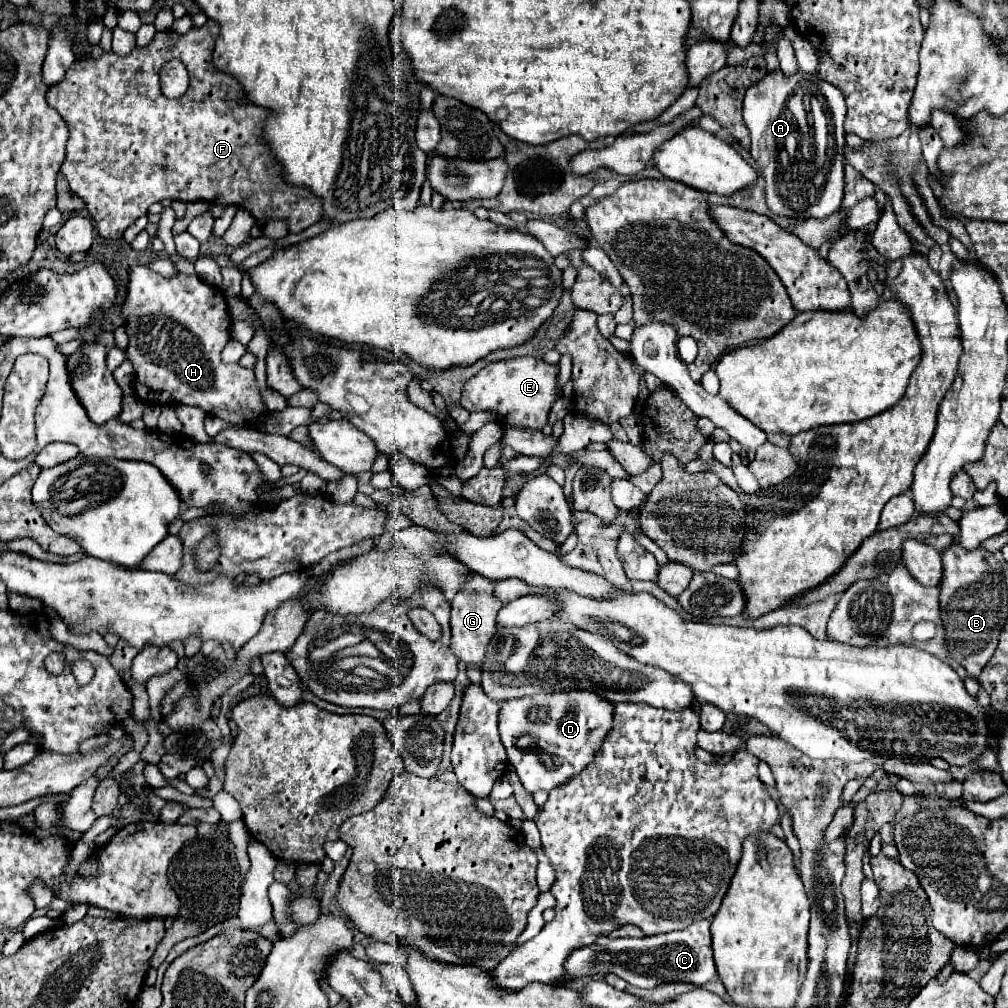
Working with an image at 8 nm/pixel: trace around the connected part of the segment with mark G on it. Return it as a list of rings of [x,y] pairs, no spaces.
[[[474,576],[472,584],[464,588],[464,592],[458,592],[452,600],[452,618],[450,618],[450,628],[452,628],[452,640],[450,640],[450,650],[454,656],[464,662],[464,664],[476,664],[482,668],[486,648],[496,634],[496,608],[500,608],[498,600],[492,600],[492,586],[488,584],[486,578]]]

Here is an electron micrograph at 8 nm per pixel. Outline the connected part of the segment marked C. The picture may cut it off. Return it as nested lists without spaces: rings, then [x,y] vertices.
[[[700,920],[684,930],[654,934],[644,938],[600,938],[594,946],[580,948],[568,956],[566,974],[570,978],[582,978],[588,974],[608,974],[614,972],[622,980],[638,988],[656,988],[670,982],[688,982],[694,986],[704,986],[716,976],[710,944],[710,922]]]

